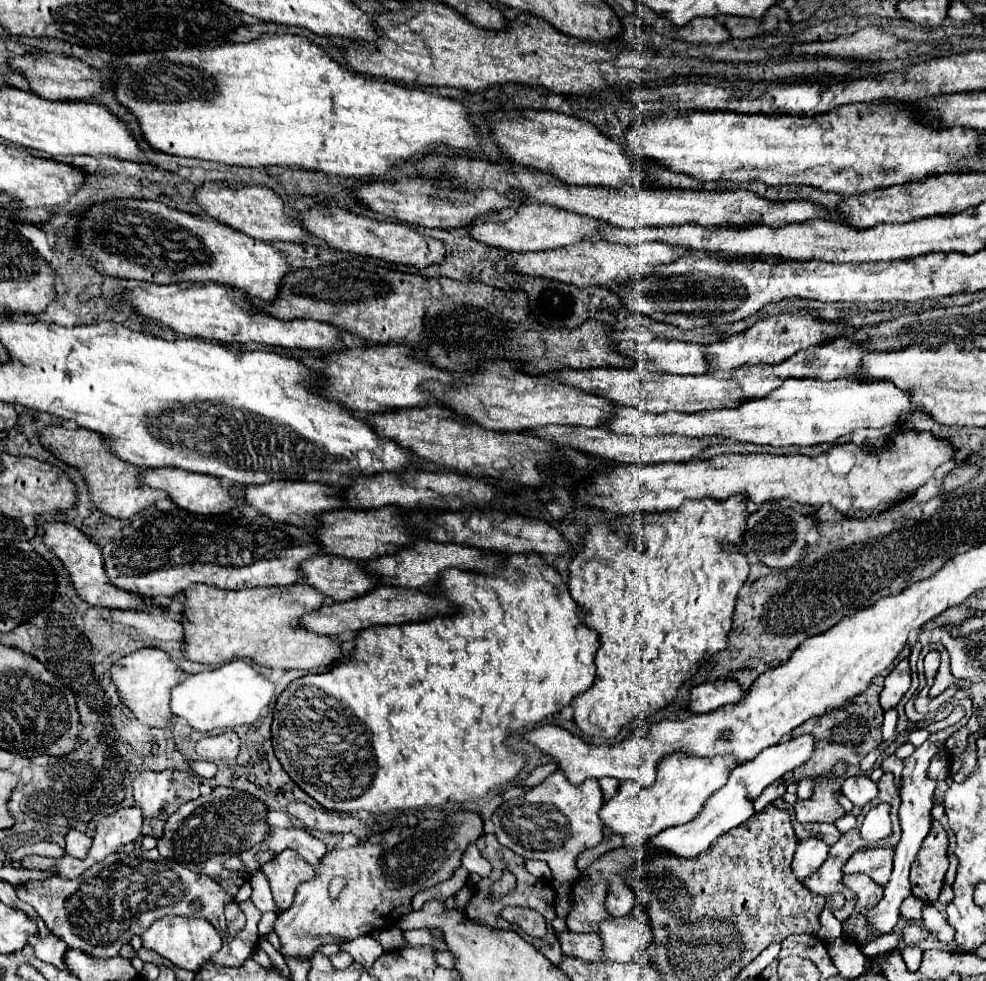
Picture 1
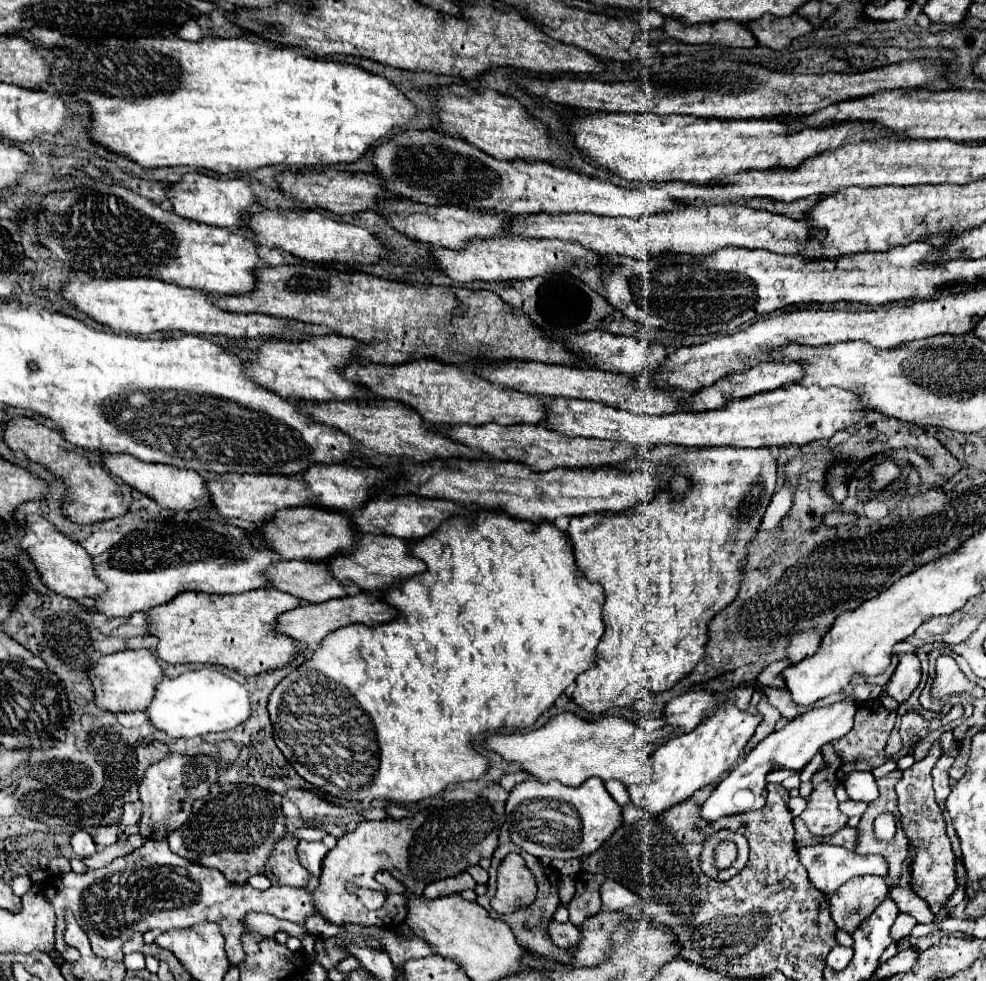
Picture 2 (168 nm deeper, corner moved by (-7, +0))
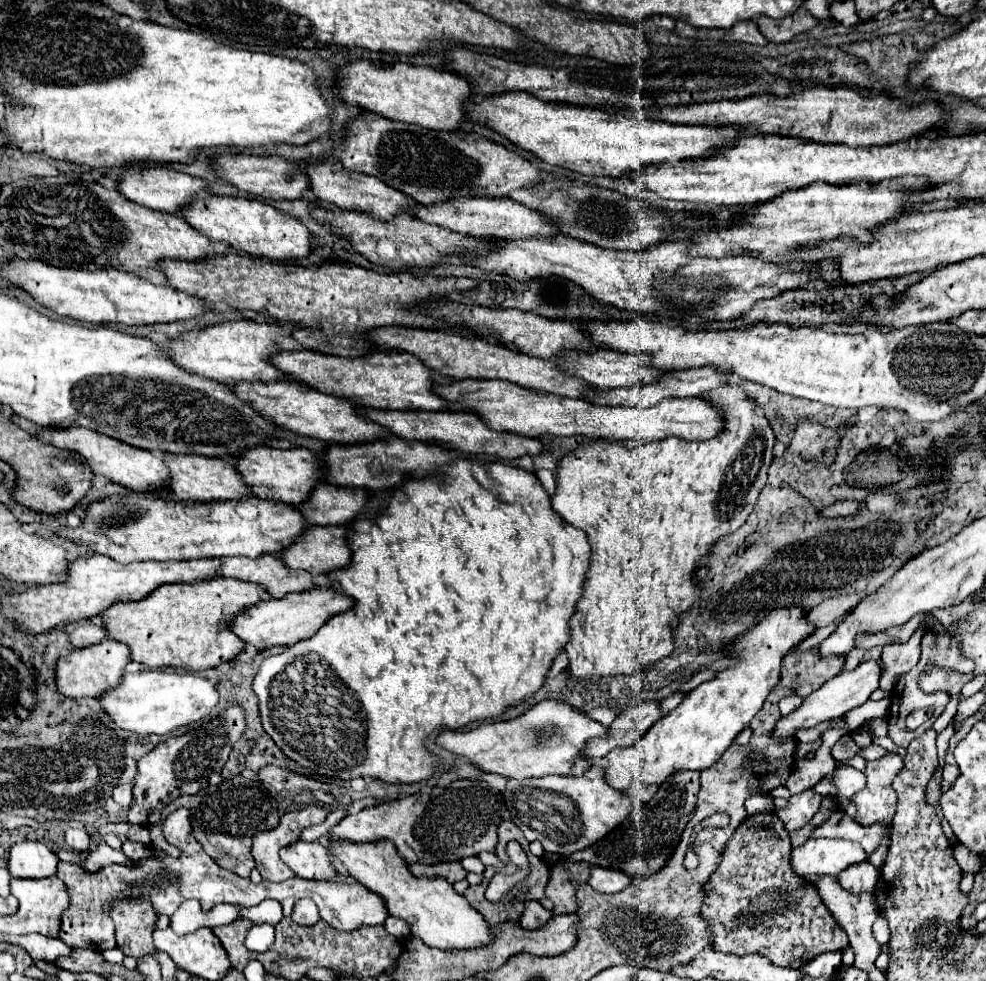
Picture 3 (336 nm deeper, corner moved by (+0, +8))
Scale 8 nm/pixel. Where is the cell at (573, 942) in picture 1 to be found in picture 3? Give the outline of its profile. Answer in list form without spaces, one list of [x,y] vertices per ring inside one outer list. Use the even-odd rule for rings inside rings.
[[[524,901],[524,911],[522,911],[522,917],[520,917],[520,925],[524,929],[536,929],[544,923],[548,923],[552,919],[552,911],[544,909],[538,901]]]

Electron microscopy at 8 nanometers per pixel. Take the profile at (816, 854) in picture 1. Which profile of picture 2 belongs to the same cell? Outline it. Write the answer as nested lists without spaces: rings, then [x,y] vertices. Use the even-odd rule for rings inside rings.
[[[831,843],[807,845],[807,847],[801,847],[797,853],[799,853],[801,865],[807,869],[809,881],[819,891],[823,891],[827,895],[833,893],[845,881],[849,881],[851,877],[857,877],[857,875],[879,875],[879,877],[887,877],[889,875],[889,865],[887,865],[887,861],[881,855],[857,855],[853,851],[847,851],[847,849],[831,845]]]

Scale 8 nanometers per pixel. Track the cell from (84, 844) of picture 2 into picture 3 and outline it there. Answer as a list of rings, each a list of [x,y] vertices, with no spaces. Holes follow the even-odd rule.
[[[68,829],[66,831],[66,845],[70,849],[84,853],[90,849],[90,843],[92,843],[92,839],[84,829]]]

